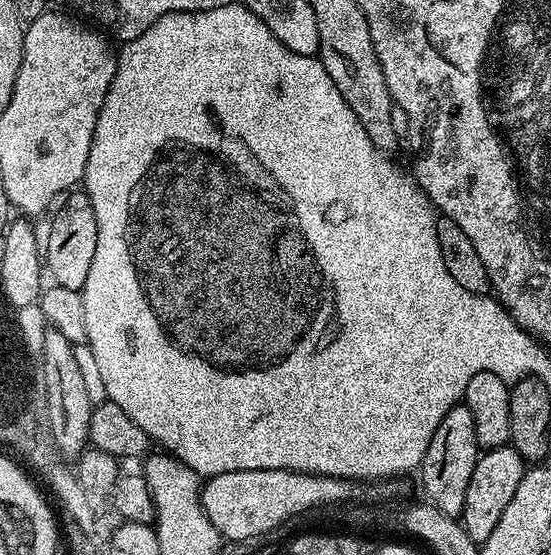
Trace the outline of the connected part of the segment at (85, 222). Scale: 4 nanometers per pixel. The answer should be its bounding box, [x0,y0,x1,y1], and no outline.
[43,190,99,292]

